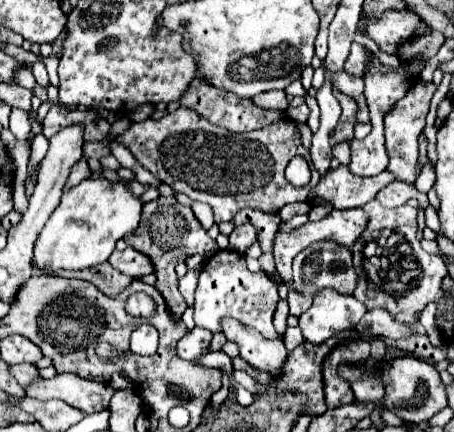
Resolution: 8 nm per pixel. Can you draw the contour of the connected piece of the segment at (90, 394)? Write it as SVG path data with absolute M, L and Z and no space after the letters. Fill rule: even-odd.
M56 374L50 380L38 380L26 390L30 398L36 400L64 400L84 414L94 414L108 408L108 402L114 394L114 388L94 380L80 378L76 374Z

